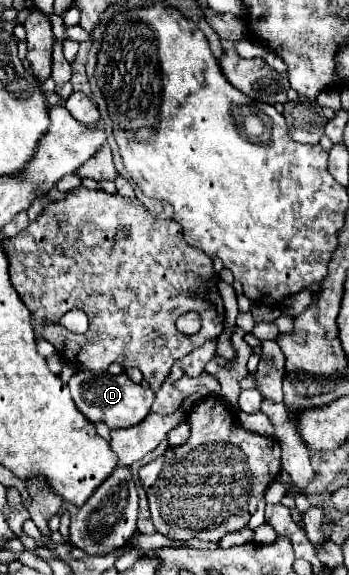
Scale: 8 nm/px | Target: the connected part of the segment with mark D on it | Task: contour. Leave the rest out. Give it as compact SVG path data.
M80 369L76 375L68 381L72 399L76 407L86 415L92 423L106 423L110 429L122 429L122 427L132 427L134 423L140 423L152 407L154 401L154 391L146 389L134 381L126 373L120 375L110 375L108 371L90 371L90 369Z

